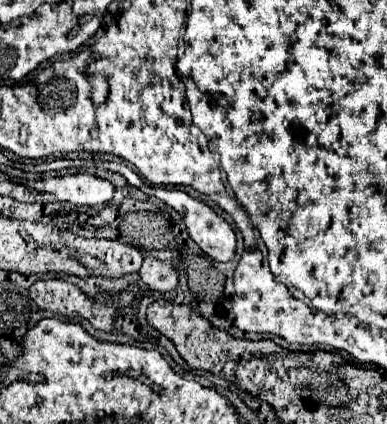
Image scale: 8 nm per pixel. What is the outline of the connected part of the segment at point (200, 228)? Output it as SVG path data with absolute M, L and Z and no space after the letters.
M101 162L99 166L107 168L107 170L111 170L111 172L119 172L121 176L127 178L127 182L129 182L131 186L143 190L143 192L149 194L149 196L155 196L155 198L163 200L167 206L171 206L173 210L177 210L177 212L181 214L187 230L189 230L189 236L195 240L195 244L197 244L209 258L213 258L213 260L217 260L217 262L229 262L229 260L233 258L233 254L235 254L235 232L233 232L233 228L231 228L221 216L217 216L205 202L191 198L191 196L185 194L183 190L169 190L169 188L149 186L149 184L145 184L129 166L125 166L125 164L121 164L121 162Z

